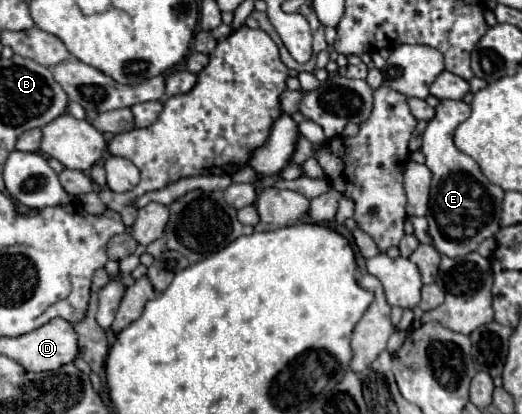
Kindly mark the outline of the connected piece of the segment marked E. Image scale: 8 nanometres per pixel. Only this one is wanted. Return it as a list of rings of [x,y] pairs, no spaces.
[[[442,100],[436,108],[436,116],[428,122],[426,132],[422,134],[422,152],[426,156],[426,166],[432,172],[432,192],[430,192],[430,210],[426,214],[428,218],[428,234],[434,240],[434,248],[448,256],[448,258],[462,258],[470,252],[476,252],[476,248],[496,236],[496,232],[500,230],[500,216],[502,216],[502,198],[504,198],[504,190],[496,184],[492,184],[478,168],[478,164],[462,154],[456,146],[454,146],[454,130],[470,116],[470,106],[462,100]]]

